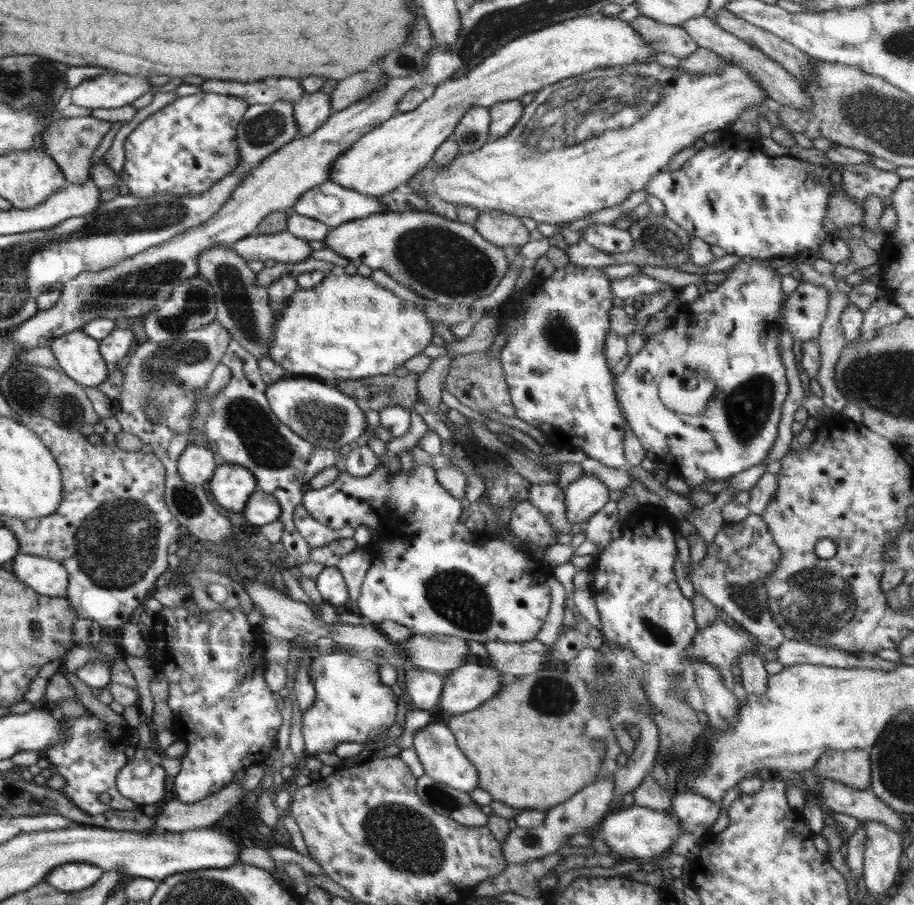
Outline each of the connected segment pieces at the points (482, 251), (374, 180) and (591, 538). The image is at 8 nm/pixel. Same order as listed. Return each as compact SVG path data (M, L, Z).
M386 211L370 214L364 219L355 219L332 229L324 243L337 255L364 264L374 271L383 271L403 287L441 305L472 304L484 296L492 296L509 271L511 257L504 248L498 248L480 236L472 224L448 220L430 212Z
M580 16L516 37L482 59L468 73L440 83L431 98L410 112L398 113L361 136L350 150L335 160L329 180L360 194L386 196L433 159L436 149L454 132L470 107L486 107L537 92L571 76L600 67L653 63L657 50L645 42L628 19Z
M608 501L596 514L585 523L585 540L597 544L598 553L612 541L612 526L619 521L619 508L616 501Z

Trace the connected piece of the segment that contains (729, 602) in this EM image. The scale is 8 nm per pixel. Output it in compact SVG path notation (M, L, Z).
M750 513L744 520L720 529L701 564L689 564L689 578L695 592L705 596L714 606L722 608L744 629L757 636L759 643L768 650L777 649L785 640L780 627L768 608L766 579L780 560L781 552L766 522L758 514Z

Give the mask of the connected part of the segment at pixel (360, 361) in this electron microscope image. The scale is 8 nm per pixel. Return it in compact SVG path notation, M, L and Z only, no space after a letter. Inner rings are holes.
M328 273L324 282L316 284L316 287L296 291L290 296L288 306L277 315L268 357L287 370L290 377L317 378L329 383L393 374L405 360L423 354L436 335L432 320L424 315L421 307L360 275L334 276Z

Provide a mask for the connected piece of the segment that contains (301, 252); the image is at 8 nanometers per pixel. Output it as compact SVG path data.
M287 231L280 234L249 235L228 247L244 260L266 262L273 258L276 263L298 263L310 258L313 248L304 239L297 238Z

